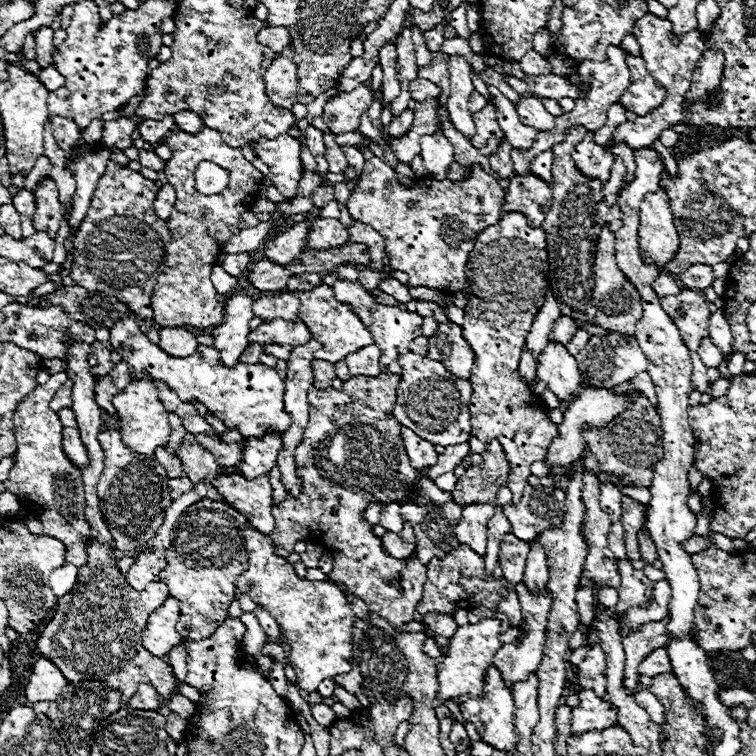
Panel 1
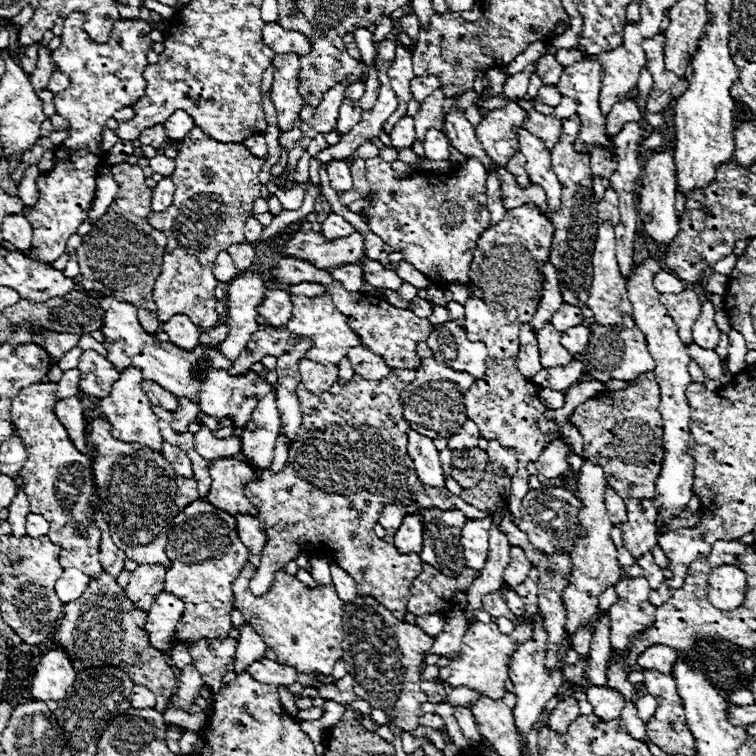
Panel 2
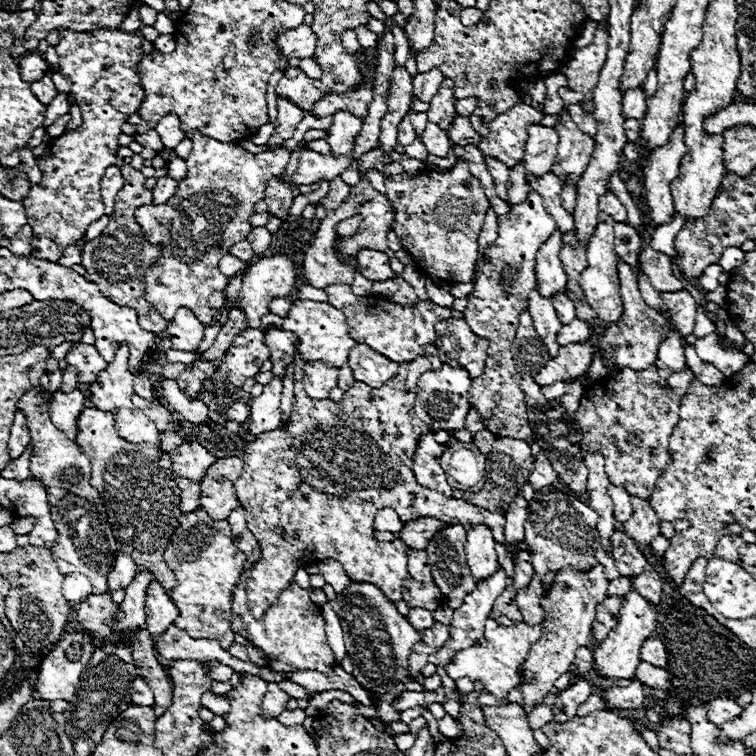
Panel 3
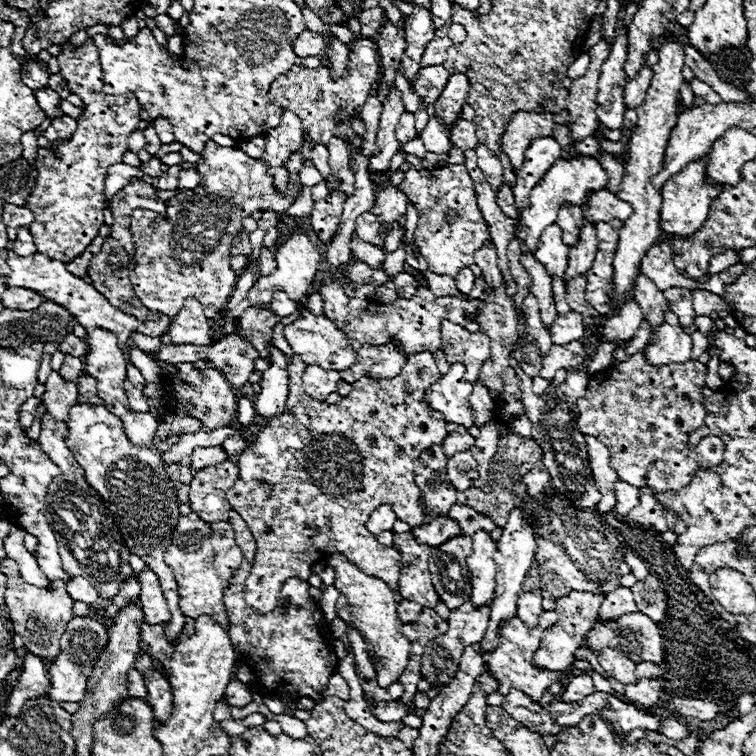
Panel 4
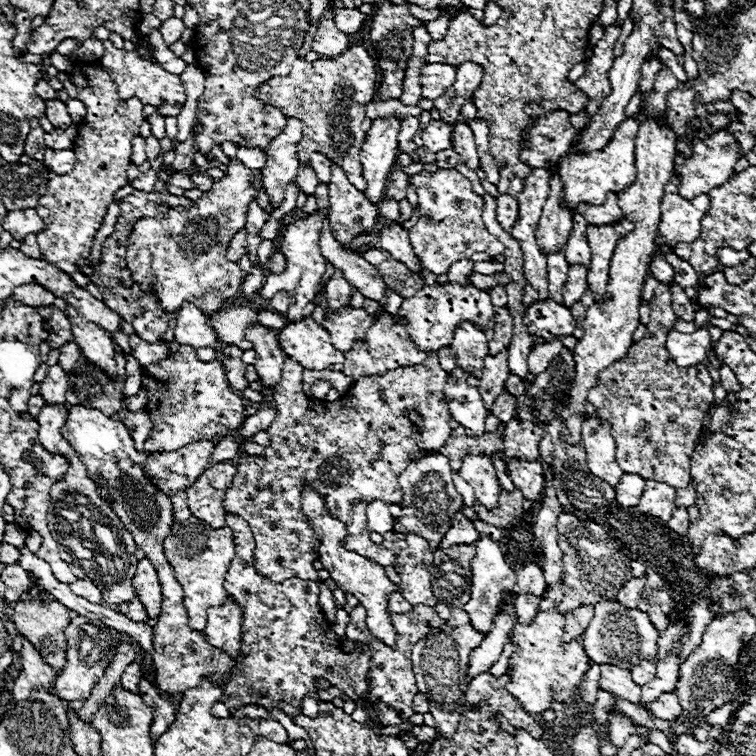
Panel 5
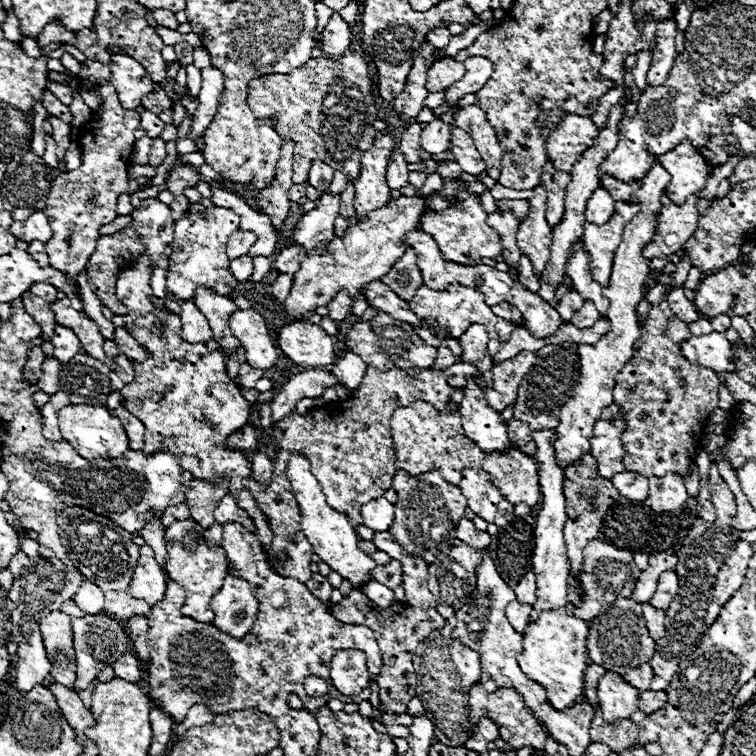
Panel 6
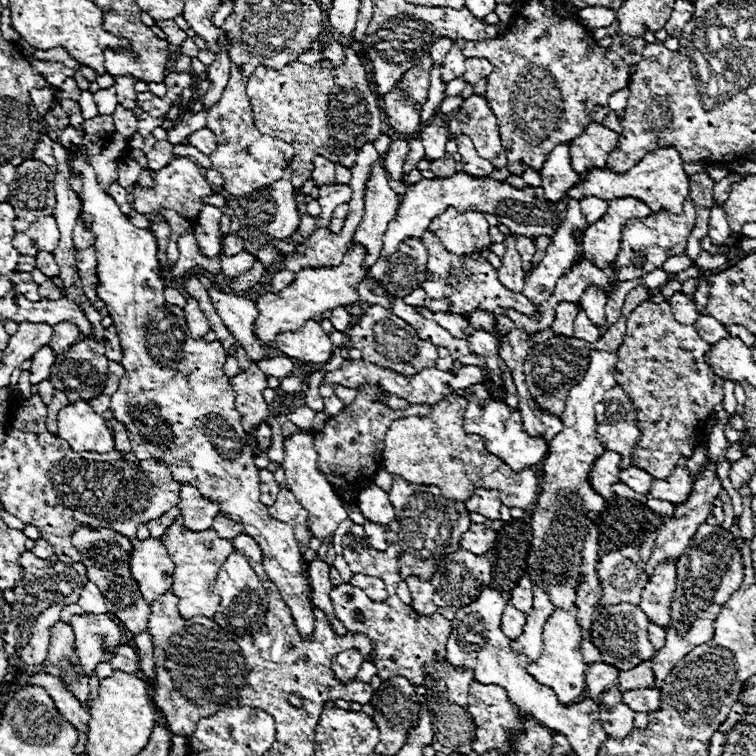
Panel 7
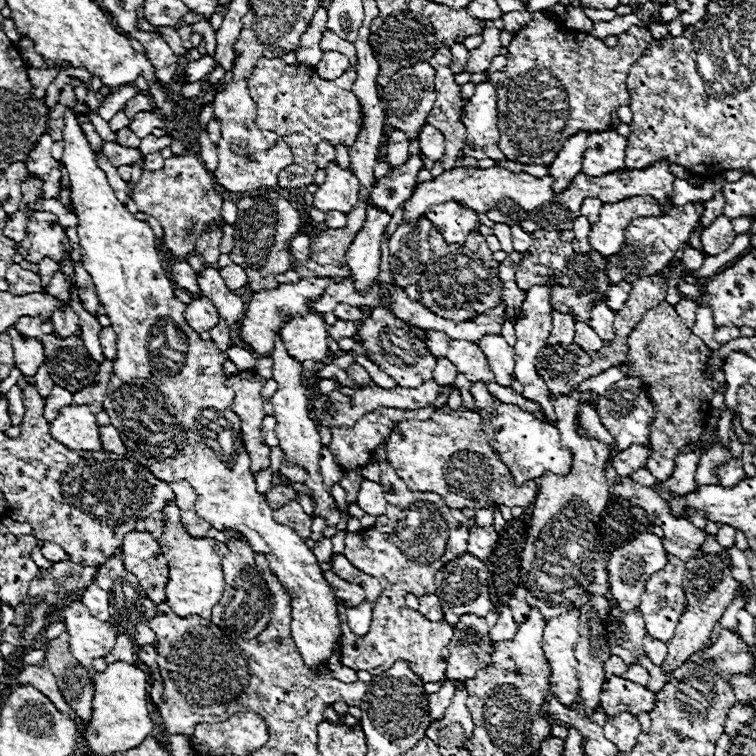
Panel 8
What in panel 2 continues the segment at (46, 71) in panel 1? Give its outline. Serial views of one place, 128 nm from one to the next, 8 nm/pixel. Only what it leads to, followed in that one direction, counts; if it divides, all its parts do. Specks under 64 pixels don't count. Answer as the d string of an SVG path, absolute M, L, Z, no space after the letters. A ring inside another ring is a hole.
M54 70L54 72L52 72L52 76L50 76L50 82L48 82L48 90L56 94L56 92L66 90L66 88L68 88L68 84L70 84L68 76L66 76L66 74L62 74L60 70Z

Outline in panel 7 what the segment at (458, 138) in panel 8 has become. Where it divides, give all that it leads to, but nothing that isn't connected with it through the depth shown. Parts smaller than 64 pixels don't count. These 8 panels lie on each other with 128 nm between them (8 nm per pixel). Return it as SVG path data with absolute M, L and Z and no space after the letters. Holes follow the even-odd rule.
M442 36L442 38L436 38L436 42L430 46L430 56L432 56L432 60L434 62L438 62L438 64L442 64L442 60L444 60L444 56L446 56L446 52L452 48L452 40L450 38L446 38L446 36ZM447 153L446 156L439 160L429 161L429 170L436 177L450 177L462 170L461 163L454 160L452 154Z

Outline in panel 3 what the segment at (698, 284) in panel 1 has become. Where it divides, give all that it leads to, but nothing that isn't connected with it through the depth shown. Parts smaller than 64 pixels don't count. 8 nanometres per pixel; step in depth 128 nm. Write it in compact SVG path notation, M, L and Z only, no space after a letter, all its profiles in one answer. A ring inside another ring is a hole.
M726 248L722 252L722 258L718 260L718 264L722 266L724 272L738 268L738 264L742 264L742 262L744 262L744 252L740 248Z

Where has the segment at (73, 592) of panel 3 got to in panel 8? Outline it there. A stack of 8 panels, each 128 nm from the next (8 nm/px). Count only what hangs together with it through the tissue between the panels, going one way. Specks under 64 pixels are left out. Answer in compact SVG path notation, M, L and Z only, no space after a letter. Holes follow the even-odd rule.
M90 584L82 596L80 602L90 610L90 614L98 620L110 620L110 612L108 612L108 594L98 588L96 584Z

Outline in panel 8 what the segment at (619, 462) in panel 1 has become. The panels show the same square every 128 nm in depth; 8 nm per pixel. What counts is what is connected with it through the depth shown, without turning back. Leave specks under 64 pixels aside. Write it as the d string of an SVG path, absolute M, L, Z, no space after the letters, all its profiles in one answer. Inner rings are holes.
M668 302L650 308L628 336L628 356L624 360L624 364L630 364L628 376L644 378L656 410L654 422L650 424L650 454L644 468L648 468L658 482L672 476L674 458L680 448L696 442L708 422L710 400L720 388L718 380L704 376L708 354L710 348L682 324L674 306Z

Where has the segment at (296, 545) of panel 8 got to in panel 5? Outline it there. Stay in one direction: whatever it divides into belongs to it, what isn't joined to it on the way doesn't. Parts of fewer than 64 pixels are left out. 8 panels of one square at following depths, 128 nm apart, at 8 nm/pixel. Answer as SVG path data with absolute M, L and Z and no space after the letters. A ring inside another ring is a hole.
M174 342L166 344L174 348L174 356L170 356L170 360L146 366L142 378L142 386L148 388L146 412L150 412L152 420L152 434L146 440L146 450L178 450L194 440L238 430L246 418L246 406L236 390L230 388L222 364L218 360L200 362L194 348L180 348Z

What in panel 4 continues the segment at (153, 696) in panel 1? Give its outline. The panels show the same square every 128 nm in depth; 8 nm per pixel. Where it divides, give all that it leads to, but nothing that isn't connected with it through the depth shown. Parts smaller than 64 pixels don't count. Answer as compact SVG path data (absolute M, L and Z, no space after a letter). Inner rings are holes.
M132 668L128 672L128 694L132 698L146 698L146 684L144 684L144 678L140 676L140 672L136 668Z

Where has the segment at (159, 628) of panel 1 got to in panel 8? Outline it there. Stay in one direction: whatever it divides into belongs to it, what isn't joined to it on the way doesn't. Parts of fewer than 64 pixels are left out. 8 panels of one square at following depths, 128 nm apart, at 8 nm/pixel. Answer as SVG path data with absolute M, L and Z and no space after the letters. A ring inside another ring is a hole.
M128 532L122 544L122 562L128 572L140 580L140 586L146 590L146 596L160 604L164 598L168 582L168 560L160 544L150 532Z

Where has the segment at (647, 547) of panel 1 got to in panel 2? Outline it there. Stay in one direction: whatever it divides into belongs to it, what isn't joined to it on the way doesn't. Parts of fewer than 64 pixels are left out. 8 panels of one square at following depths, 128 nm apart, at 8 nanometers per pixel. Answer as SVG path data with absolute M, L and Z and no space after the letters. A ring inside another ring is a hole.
M646 552L646 556L638 558L638 564L642 566L642 574L646 576L646 580L650 580L650 588L658 588L658 584L662 584L664 576L662 576L662 568L654 562L654 556L650 552Z

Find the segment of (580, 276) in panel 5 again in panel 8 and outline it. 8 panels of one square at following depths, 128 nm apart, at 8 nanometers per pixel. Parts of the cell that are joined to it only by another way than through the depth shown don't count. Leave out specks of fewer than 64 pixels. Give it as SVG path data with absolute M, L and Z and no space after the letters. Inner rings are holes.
M552 310L552 332L548 336L548 344L572 344L574 322L574 316Z

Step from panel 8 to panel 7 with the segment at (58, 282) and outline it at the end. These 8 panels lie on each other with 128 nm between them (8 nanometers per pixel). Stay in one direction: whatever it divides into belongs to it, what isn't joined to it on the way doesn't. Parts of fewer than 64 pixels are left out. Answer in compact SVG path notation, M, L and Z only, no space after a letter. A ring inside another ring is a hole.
M42 282L38 286L38 294L46 300L60 300L62 298L62 292L54 286L54 282Z

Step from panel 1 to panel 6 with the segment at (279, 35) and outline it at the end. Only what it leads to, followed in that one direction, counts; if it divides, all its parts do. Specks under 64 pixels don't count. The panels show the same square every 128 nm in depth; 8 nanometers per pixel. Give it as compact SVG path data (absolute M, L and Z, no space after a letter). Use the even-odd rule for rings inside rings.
M334 12L332 18L328 20L324 32L322 32L322 40L320 40L322 50L324 50L326 54L338 58L338 56L342 56L342 54L348 50L350 42L352 42L350 28L348 28L346 22L340 18L340 14Z

